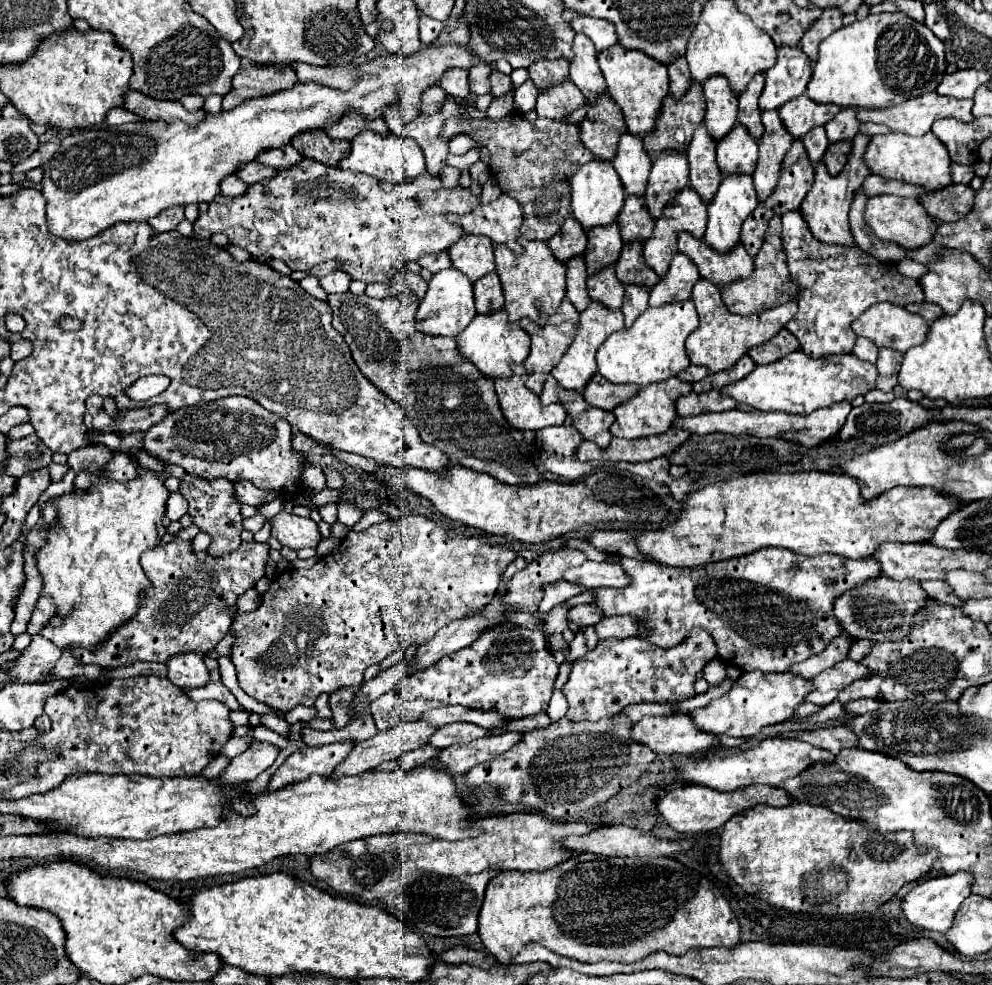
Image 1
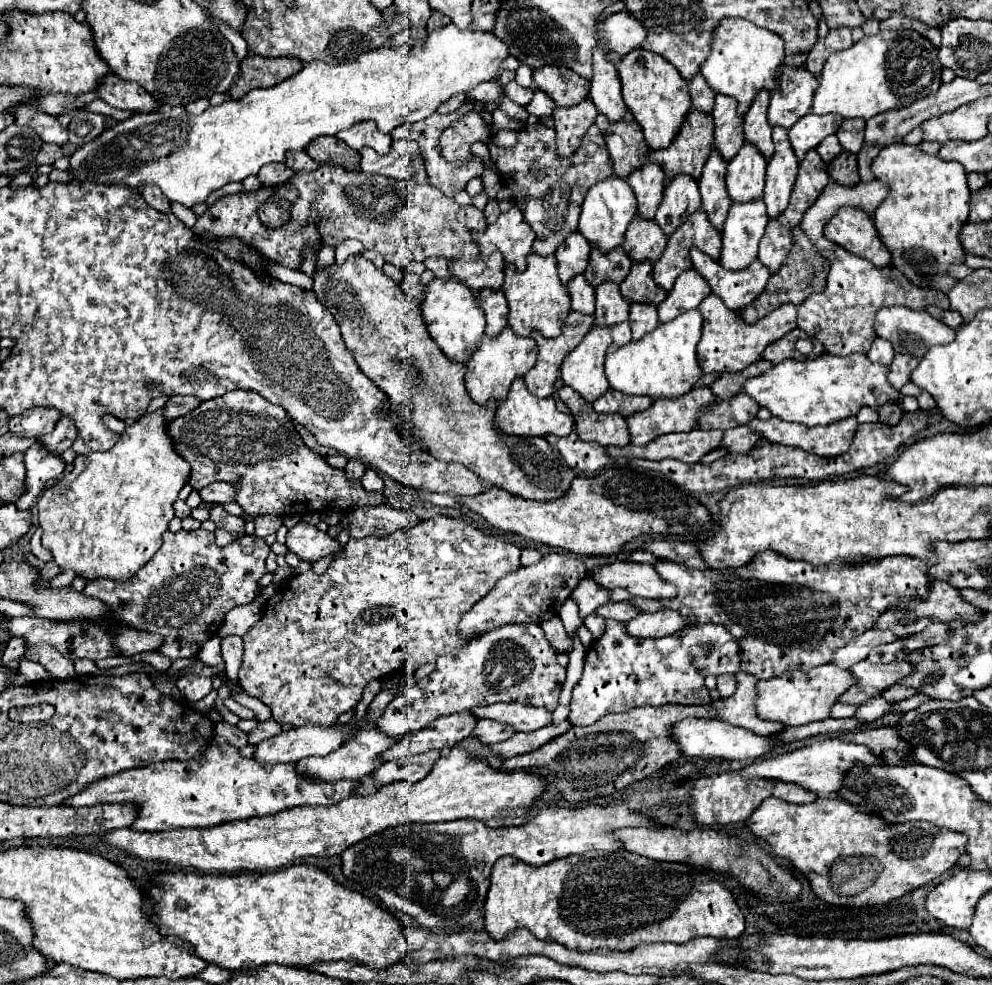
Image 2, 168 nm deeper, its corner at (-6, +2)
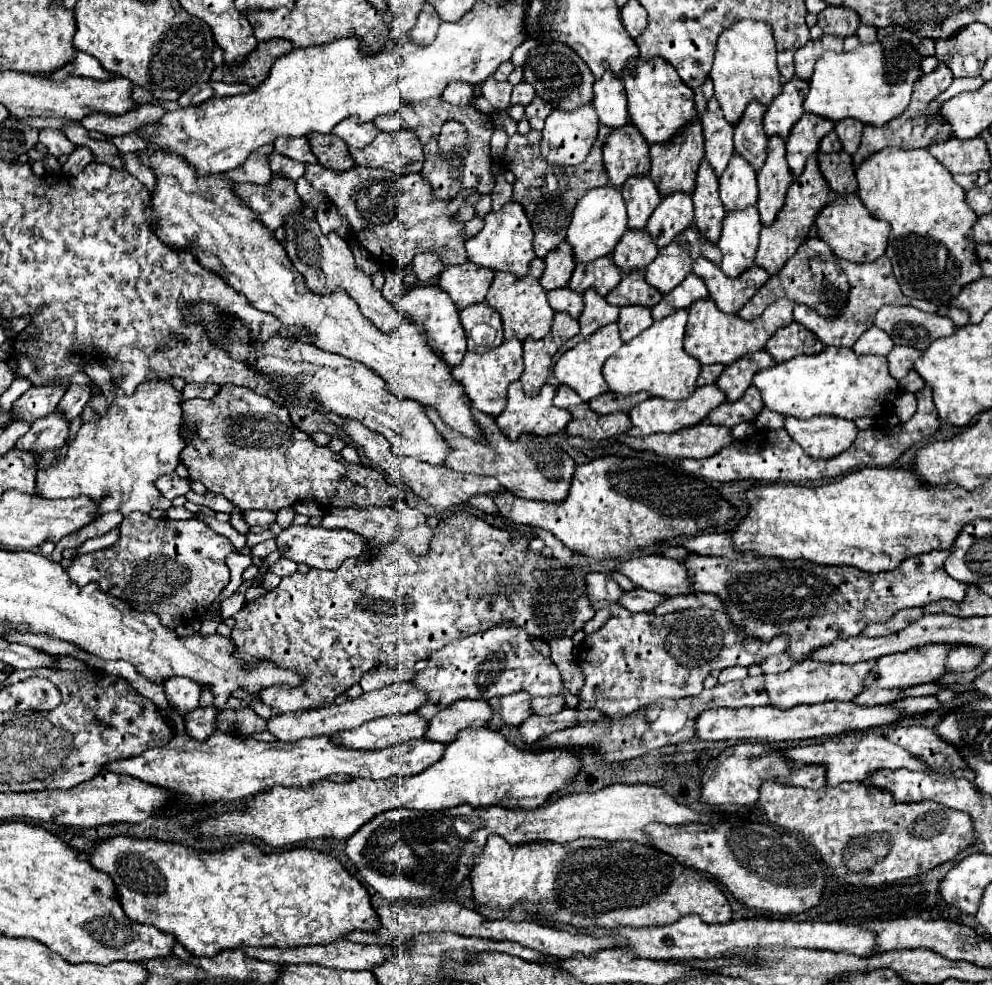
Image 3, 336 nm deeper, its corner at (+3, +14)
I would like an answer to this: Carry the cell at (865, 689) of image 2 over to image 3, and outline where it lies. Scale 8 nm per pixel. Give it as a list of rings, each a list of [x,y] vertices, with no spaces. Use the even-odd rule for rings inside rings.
[[[925,644],[907,652],[897,652],[897,654],[887,654],[877,660],[877,666],[869,672],[867,676],[867,686],[869,688],[911,688],[919,684],[929,684],[937,682],[941,676],[945,676],[947,670],[947,654],[949,646],[941,644]]]

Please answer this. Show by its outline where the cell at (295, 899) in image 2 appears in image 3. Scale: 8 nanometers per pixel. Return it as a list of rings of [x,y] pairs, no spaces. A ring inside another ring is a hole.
[[[113,836],[95,842],[85,854],[89,864],[109,874],[115,884],[115,896],[133,922],[151,924],[161,932],[173,934],[191,956],[211,956],[241,946],[295,948],[331,944],[351,930],[375,932],[379,926],[369,894],[359,880],[355,880],[333,856],[309,848],[261,852],[255,844],[233,844],[217,852],[199,852],[183,844],[153,838],[139,840],[133,836]]]

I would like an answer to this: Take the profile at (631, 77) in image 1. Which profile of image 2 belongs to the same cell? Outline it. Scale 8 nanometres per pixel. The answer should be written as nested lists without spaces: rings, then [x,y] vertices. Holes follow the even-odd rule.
[[[636,48],[630,54],[622,56],[618,64],[618,76],[622,82],[624,102],[632,116],[636,118],[636,122],[642,126],[646,144],[650,146],[650,150],[666,148],[692,108],[686,80],[662,56],[642,48],[640,50]]]

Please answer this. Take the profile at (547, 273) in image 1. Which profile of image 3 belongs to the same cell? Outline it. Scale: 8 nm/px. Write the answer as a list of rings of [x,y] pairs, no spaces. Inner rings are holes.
[[[495,272],[493,284],[487,292],[487,304],[499,312],[501,322],[503,322],[503,330],[505,330],[505,340],[525,340],[525,338],[533,338],[533,340],[541,340],[553,322],[555,312],[551,310],[549,302],[547,302],[547,292],[541,288],[539,278],[515,278],[509,272]]]

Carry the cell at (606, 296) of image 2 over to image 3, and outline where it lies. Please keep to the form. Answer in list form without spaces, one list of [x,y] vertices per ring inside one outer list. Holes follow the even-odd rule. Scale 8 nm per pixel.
[[[587,290],[583,294],[583,300],[585,300],[585,308],[579,316],[580,332],[577,336],[574,336],[568,340],[553,356],[553,362],[550,370],[551,377],[553,377],[553,367],[555,366],[557,360],[560,358],[561,354],[569,347],[572,348],[577,343],[581,342],[583,338],[587,338],[589,334],[597,332],[599,328],[607,326],[607,324],[613,324],[617,322],[619,318],[619,310],[611,304],[605,302],[603,296],[599,296],[595,290]]]

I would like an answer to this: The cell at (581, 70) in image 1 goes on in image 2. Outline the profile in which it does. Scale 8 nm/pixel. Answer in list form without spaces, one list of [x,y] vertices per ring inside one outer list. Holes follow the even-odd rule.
[[[594,48],[592,62],[594,74],[590,80],[590,100],[594,102],[598,112],[608,116],[608,120],[622,120],[626,114],[626,104],[620,94],[616,64],[608,58],[602,48]]]

